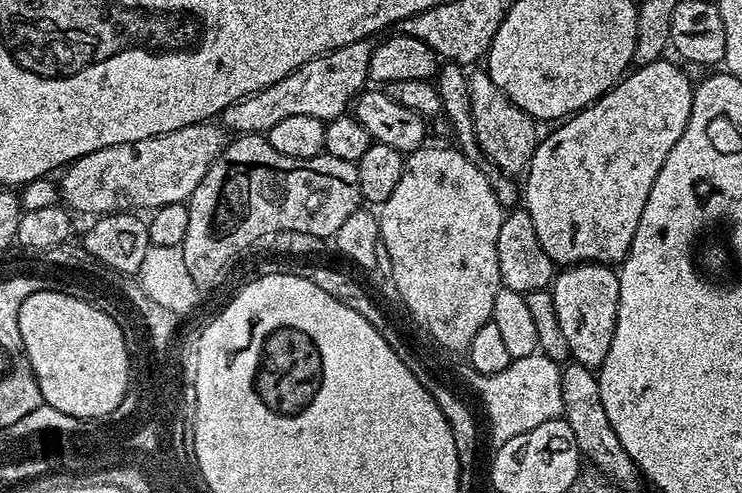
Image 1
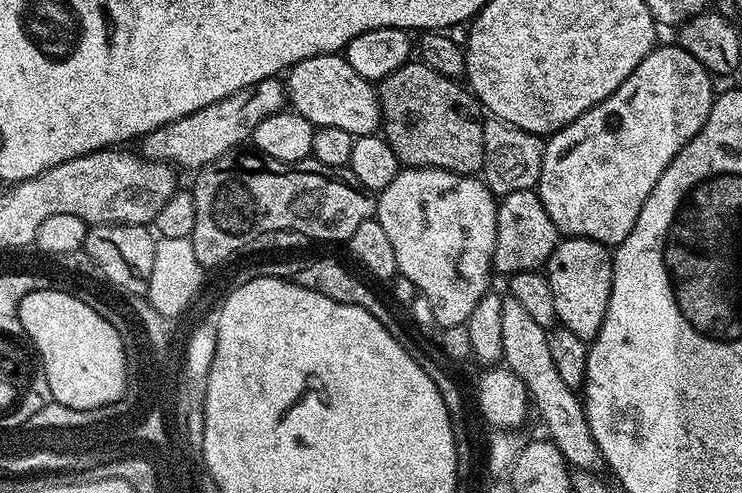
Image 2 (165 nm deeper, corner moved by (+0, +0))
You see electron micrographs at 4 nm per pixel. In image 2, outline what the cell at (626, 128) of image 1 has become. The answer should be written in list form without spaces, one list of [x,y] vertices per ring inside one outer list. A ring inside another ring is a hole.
[[[679,43],[663,44],[638,62],[634,74],[610,98],[547,137],[538,191],[546,214],[550,214],[550,222],[565,237],[581,236],[609,246],[622,243],[626,234],[634,230],[634,222],[638,222],[638,214],[646,206],[646,198],[650,198],[666,166],[702,130],[712,109],[714,77],[694,54],[686,54]]]

